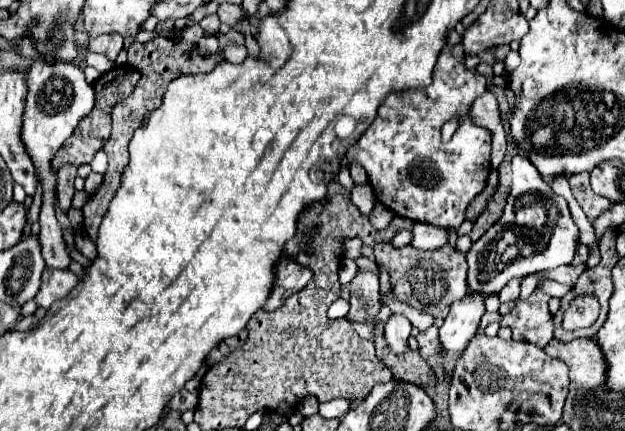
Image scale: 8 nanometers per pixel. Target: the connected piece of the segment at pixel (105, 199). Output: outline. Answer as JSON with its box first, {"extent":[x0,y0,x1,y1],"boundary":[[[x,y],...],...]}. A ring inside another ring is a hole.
{"extent":[82,39,224,241],"boundary":[[[154,39],[150,43],[138,43],[138,41],[134,41],[128,47],[128,65],[136,67],[142,77],[136,83],[136,89],[132,91],[132,95],[128,99],[120,101],[116,105],[116,109],[112,109],[112,135],[104,143],[104,151],[108,155],[108,171],[104,175],[104,181],[102,181],[100,189],[94,195],[90,195],[90,199],[82,207],[82,213],[84,213],[84,231],[88,233],[88,237],[92,241],[96,241],[100,221],[102,221],[104,213],[108,211],[108,205],[110,205],[112,197],[116,195],[116,189],[120,189],[120,177],[124,173],[124,167],[128,165],[128,143],[130,143],[132,133],[136,131],[136,127],[144,125],[148,113],[152,109],[158,109],[162,105],[164,89],[168,87],[168,83],[172,79],[176,79],[180,75],[210,73],[216,67],[216,63],[220,63],[220,61],[224,61],[222,53],[204,57],[204,55],[200,55],[196,45],[190,45],[190,43],[182,41],[182,39]]]}

